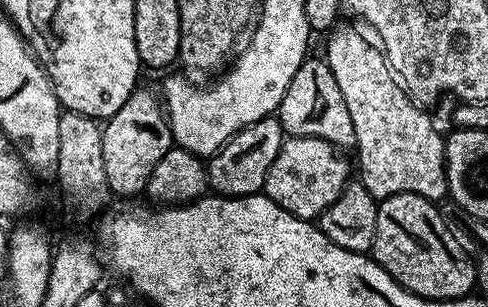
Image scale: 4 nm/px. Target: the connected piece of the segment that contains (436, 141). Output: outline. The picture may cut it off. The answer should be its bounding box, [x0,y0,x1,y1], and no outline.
[327,24,449,204]

